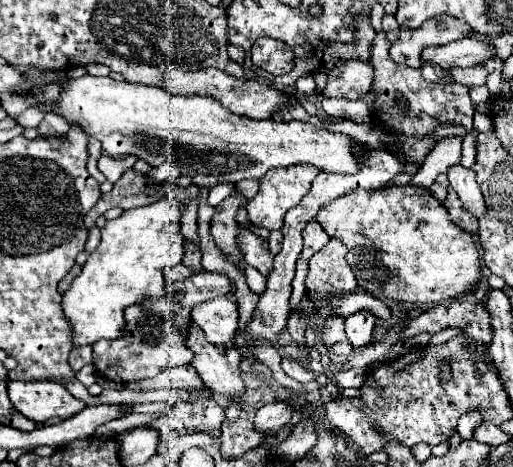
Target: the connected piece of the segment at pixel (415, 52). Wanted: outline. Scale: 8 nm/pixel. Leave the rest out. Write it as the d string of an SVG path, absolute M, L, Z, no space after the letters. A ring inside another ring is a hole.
M443 16L441 24L435 20L427 20L419 28L401 28L401 36L397 42L391 44L391 60L397 64L405 64L411 68L421 66L421 50L427 46L447 44L457 38L469 36L467 24L459 22L457 18Z

